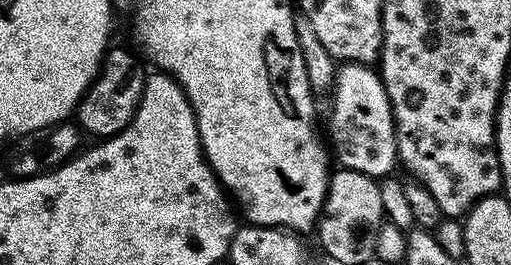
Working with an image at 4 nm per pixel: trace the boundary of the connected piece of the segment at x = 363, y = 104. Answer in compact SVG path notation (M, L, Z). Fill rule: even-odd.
M341 64L336 70L336 84L332 86L330 100L332 110L328 113L327 140L335 164L367 177L379 179L389 176L395 170L392 168L398 165L396 120L379 72L372 65Z

